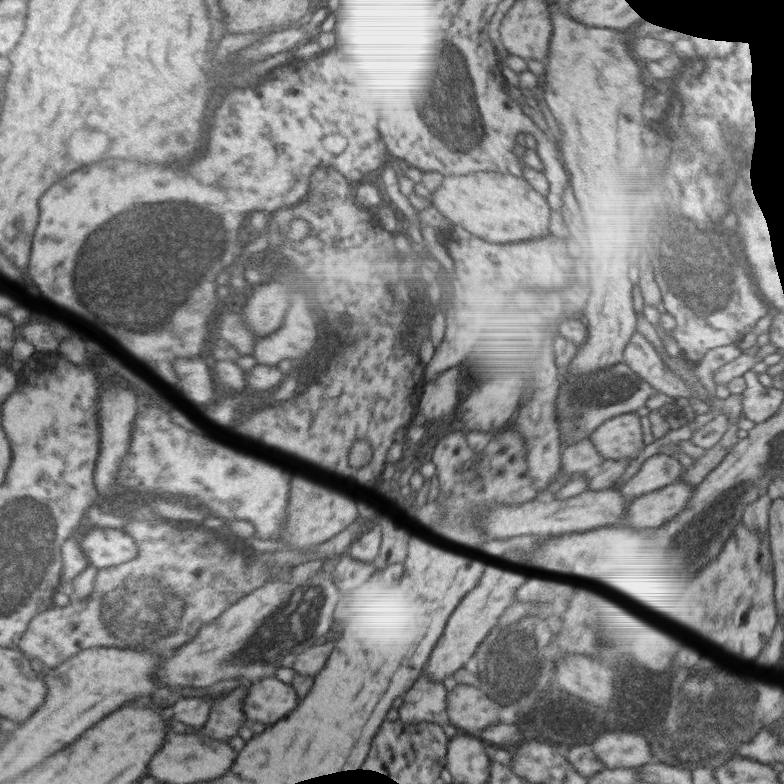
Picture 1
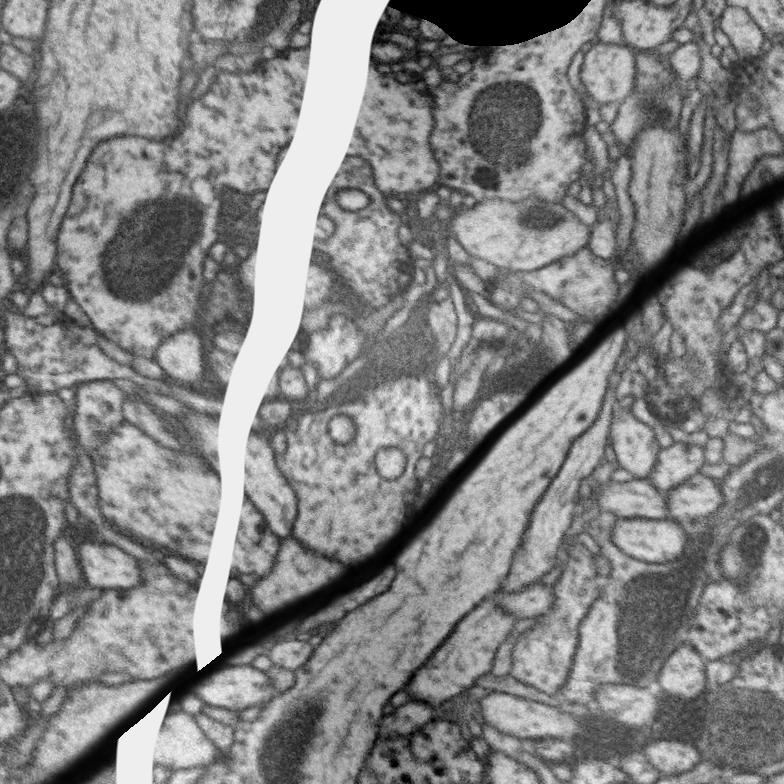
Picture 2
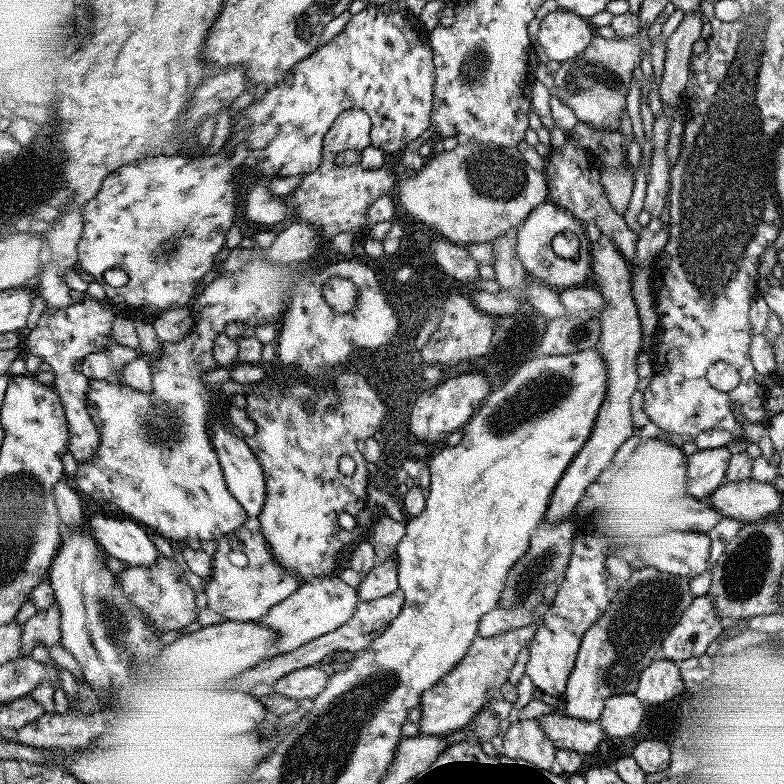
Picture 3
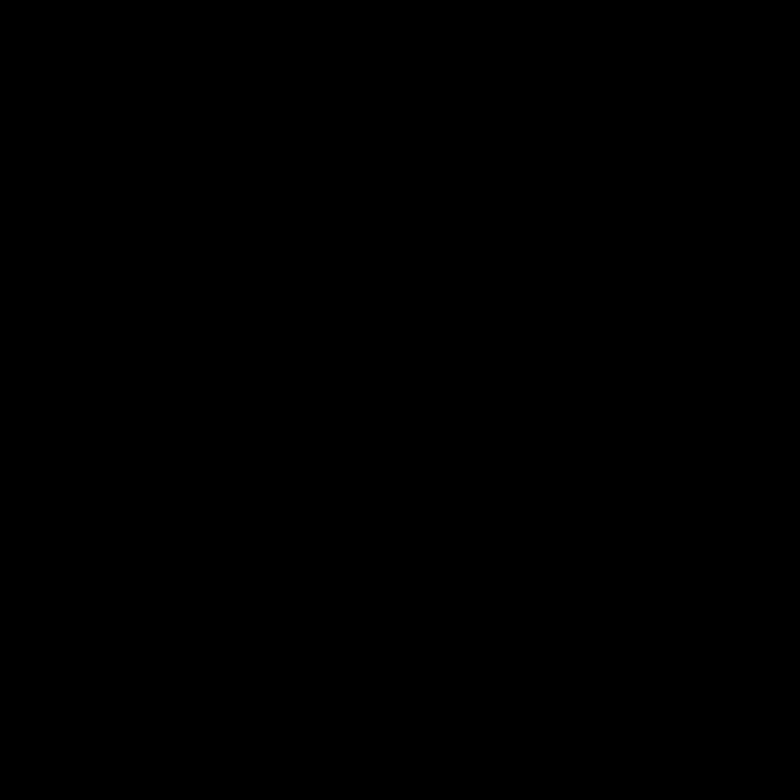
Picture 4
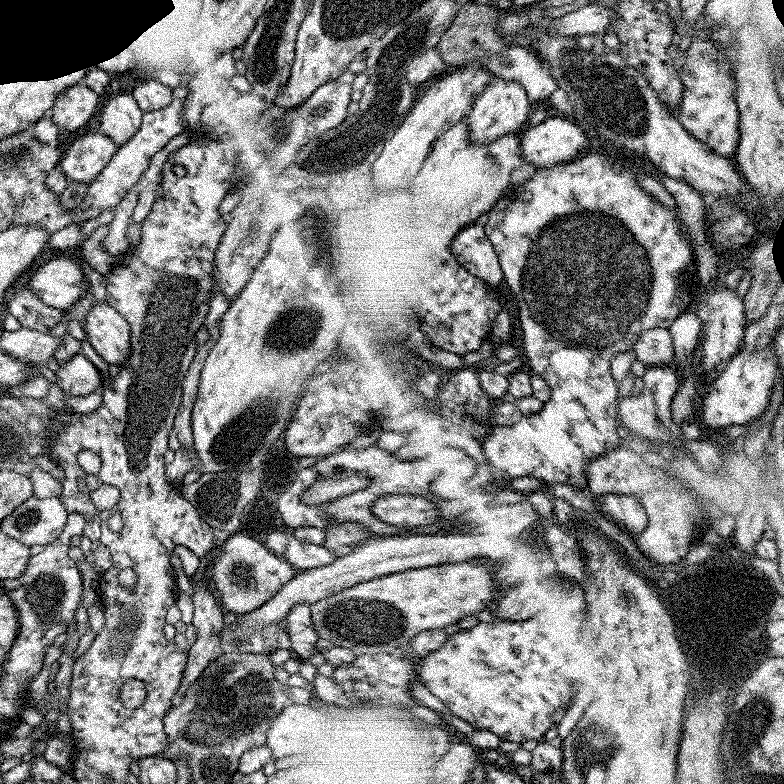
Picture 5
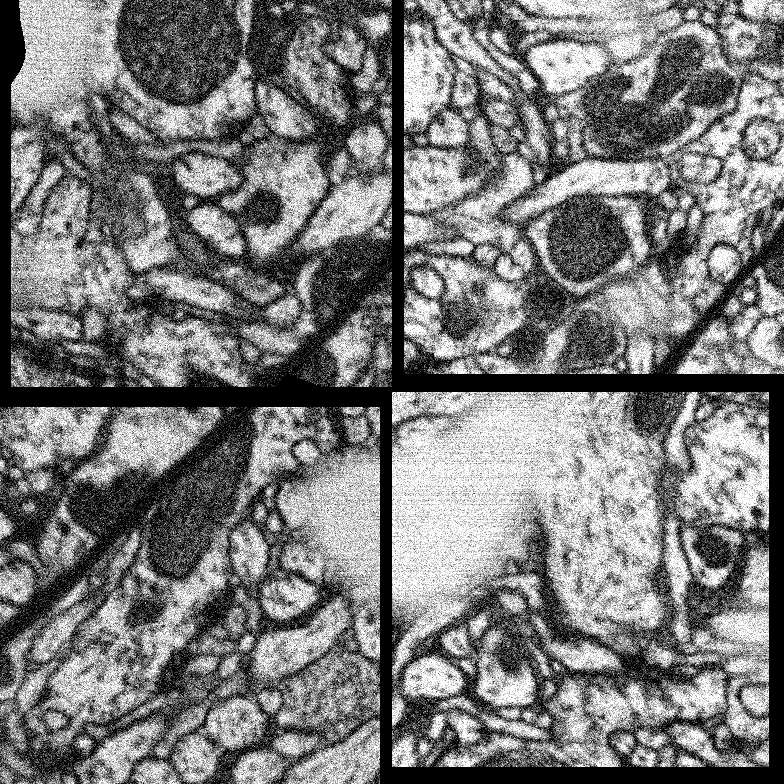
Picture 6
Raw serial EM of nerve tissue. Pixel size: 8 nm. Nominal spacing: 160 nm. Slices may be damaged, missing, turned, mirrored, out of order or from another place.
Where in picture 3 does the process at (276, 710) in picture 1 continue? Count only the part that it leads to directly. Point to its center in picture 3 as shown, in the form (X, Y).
(116, 645)

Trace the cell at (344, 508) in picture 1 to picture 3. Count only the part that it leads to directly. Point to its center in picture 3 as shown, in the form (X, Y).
(251, 580)

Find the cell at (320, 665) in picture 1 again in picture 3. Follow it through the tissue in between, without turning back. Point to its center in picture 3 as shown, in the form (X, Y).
(305, 685)

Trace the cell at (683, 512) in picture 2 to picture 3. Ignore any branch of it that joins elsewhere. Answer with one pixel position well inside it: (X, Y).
(748, 500)

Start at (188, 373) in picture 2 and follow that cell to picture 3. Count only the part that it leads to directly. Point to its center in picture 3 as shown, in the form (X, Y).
(173, 325)

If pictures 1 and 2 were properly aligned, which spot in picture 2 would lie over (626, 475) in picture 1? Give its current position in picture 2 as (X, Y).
(634, 464)

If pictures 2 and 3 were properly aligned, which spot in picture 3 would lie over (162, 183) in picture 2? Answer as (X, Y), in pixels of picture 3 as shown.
(184, 189)

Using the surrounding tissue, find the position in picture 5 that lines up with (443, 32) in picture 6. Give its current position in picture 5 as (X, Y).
(446, 731)

